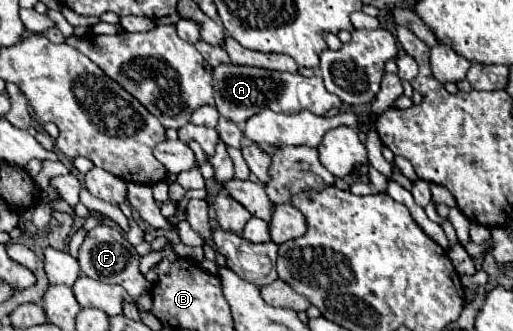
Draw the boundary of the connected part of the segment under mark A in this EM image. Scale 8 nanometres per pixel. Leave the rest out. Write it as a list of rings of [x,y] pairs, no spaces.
[[[218,65],[212,69],[214,77],[214,101],[216,109],[228,121],[240,125],[252,115],[262,109],[272,109],[284,115],[296,115],[304,109],[310,109],[316,115],[324,115],[332,107],[340,107],[340,99],[324,89],[322,79],[316,77],[302,77],[298,73],[288,71],[268,71],[248,65]]]

